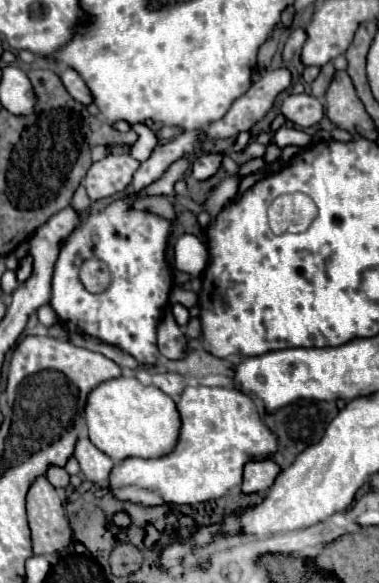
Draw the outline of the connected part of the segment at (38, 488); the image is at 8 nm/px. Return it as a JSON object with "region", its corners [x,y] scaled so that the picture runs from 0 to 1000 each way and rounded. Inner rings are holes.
{"region":[[[116,815],[95,818],[74,839],[69,883],[90,949],[127,952],[185,935],[190,914],[169,890],[164,849]]]}

